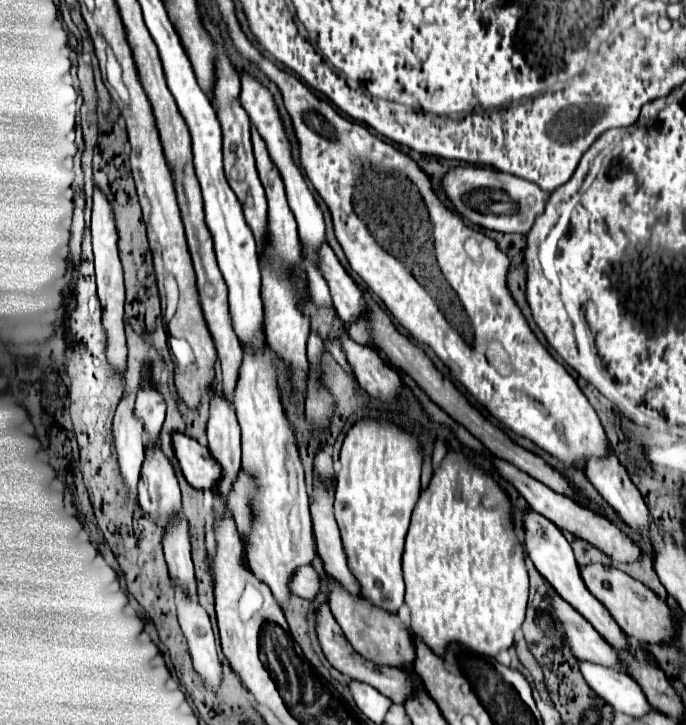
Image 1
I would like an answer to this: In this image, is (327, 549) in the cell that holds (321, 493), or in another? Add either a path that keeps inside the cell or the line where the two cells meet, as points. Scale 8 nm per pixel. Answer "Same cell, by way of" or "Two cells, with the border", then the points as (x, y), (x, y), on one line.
Same cell, by way of (321, 522)

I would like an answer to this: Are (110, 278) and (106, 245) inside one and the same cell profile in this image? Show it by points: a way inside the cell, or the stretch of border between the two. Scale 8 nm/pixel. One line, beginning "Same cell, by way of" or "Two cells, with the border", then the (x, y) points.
Same cell, by way of (114, 263)

